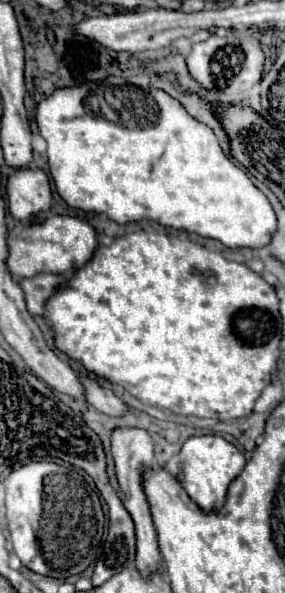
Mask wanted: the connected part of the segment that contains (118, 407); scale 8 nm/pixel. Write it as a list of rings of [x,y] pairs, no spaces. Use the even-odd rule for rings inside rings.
[[[80,377],[80,381],[86,387],[86,401],[98,411],[112,417],[122,417],[124,413],[128,413],[128,405],[120,397],[116,397],[112,389],[100,387],[92,377]]]

